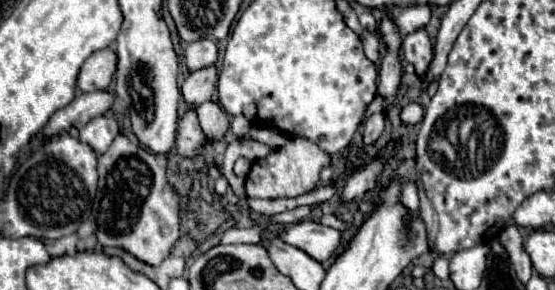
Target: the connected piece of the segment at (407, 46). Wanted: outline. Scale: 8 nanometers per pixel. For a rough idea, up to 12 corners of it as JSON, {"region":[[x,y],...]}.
{"region":[[426,28],[410,32],[402,42],[404,58],[422,76],[432,60]]}

